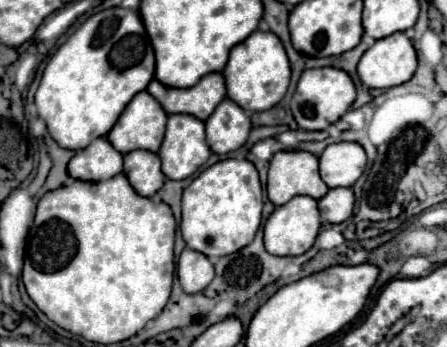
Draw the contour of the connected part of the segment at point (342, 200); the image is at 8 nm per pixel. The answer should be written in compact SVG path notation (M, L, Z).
M330 188L328 194L318 200L318 206L324 224L344 222L354 212L354 192L352 188Z

